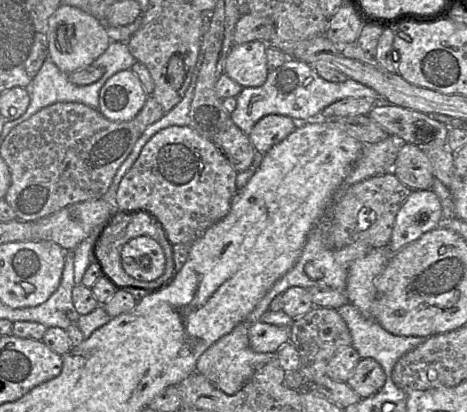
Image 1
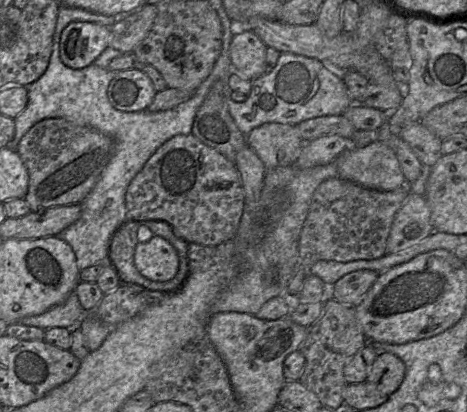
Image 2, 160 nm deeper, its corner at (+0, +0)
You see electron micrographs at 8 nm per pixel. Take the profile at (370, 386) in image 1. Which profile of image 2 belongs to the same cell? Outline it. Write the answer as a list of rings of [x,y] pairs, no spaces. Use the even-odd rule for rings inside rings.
[[[389,352],[379,353],[365,382],[373,385],[381,395],[390,396],[402,384],[405,370],[405,364],[398,356]]]

